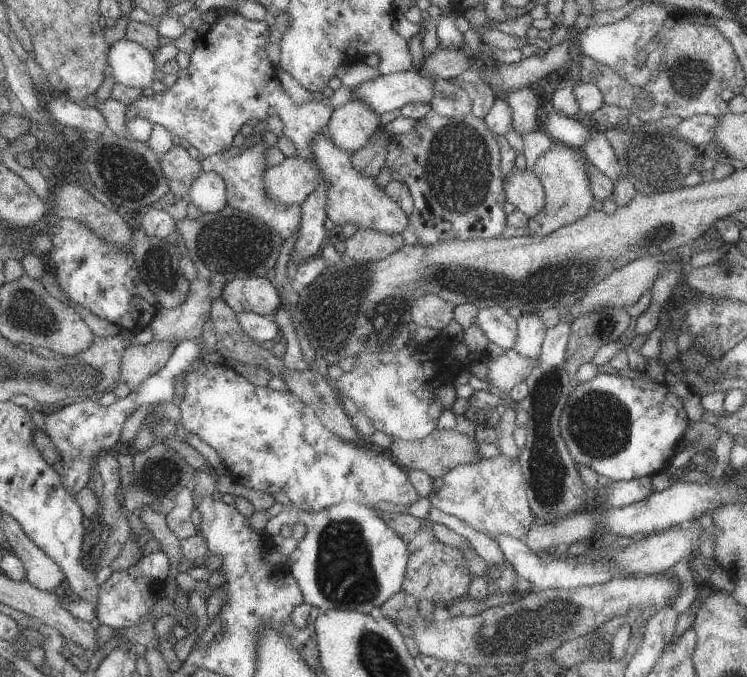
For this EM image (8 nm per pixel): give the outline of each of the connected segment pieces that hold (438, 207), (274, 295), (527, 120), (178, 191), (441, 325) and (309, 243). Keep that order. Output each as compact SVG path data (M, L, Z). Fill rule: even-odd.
M431 109L424 117L417 123L416 128L410 134L391 135L386 145L386 158L384 168L390 168L391 181L399 181L410 189L413 198L413 211L409 215L408 226L403 230L402 235L405 244L413 245L433 245L437 242L451 241L462 239L493 239L501 236L505 226L507 226L507 215L503 210L506 202L506 197L503 189L503 177L505 174L501 169L501 150L496 135L488 128L486 121L477 118L473 114L463 117L445 117L438 114L434 109Z
M265 277L231 280L222 288L221 297L236 314L256 313L271 317L281 305L275 284Z
M532 88L508 91L503 98L512 110L512 126L518 135L533 133L539 128L538 98Z
M178 143L159 159L162 172L169 180L170 191L178 198L188 194L191 184L203 173L201 163L190 156L183 143Z
M422 295L411 308L411 317L418 326L430 326L442 331L455 318L454 303L438 295Z
M325 179L320 181L319 187L301 202L301 223L298 238L290 258L301 263L310 257L317 257L321 254L323 245L329 241L331 235L324 230L326 220L326 193L327 186Z

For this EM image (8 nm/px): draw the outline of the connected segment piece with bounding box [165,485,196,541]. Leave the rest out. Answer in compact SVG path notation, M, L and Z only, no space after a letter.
M192 485L184 487L180 492L175 507L165 516L168 528L180 541L196 534L196 526L190 520L190 514L195 510L192 492Z

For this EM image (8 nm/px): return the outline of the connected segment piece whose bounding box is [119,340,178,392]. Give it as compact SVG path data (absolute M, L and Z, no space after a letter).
M153 340L147 345L134 341L134 344L123 352L119 380L127 384L131 392L138 390L150 375L155 375L168 362L177 349L178 347L169 341L157 343Z

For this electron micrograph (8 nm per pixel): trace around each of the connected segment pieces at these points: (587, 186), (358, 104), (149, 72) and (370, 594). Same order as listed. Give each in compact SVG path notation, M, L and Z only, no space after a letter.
M552 141L550 150L538 157L533 173L542 181L545 188L545 205L535 217L530 217L525 224L529 228L529 235L537 237L549 235L561 226L566 226L582 218L592 209L592 200L595 199L595 196L585 169L586 159L582 150L554 141Z
M362 99L334 105L329 123L329 138L346 152L356 152L381 126L379 114Z
M126 38L115 42L108 51L108 64L116 82L128 87L150 87L157 66L152 53Z
M342 501L337 505L321 511L283 512L265 522L264 533L276 536L282 528L284 514L292 514L294 522L306 526L306 534L297 543L295 550L289 554L284 564L290 574L298 581L306 603L327 610L358 611L367 615L377 614L381 606L397 592L401 591L403 578L409 561L406 543L398 533L379 515L378 510L357 502Z

